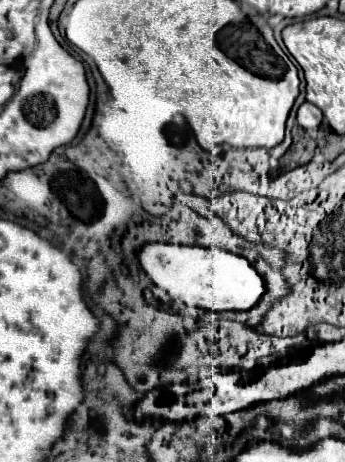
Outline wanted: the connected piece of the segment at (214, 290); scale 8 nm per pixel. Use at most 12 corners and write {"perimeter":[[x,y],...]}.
{"perimeter":[[150,242],[138,260],[188,306],[250,310],[264,280],[220,248]]}

